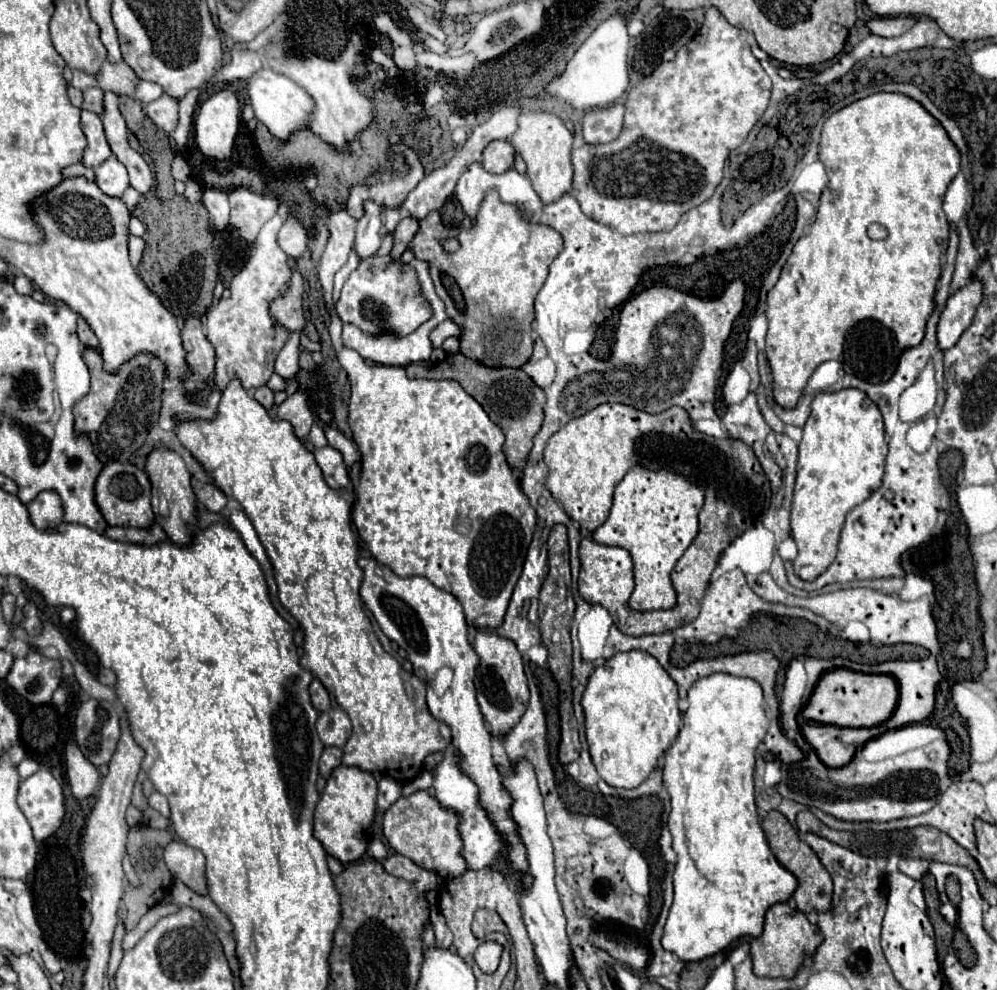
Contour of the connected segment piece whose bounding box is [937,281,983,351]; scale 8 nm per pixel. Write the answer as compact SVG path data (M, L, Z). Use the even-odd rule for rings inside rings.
M971 281L947 299L947 307L937 323L937 345L941 351L951 349L959 341L961 333L971 325L975 309L981 303L981 289L979 281Z

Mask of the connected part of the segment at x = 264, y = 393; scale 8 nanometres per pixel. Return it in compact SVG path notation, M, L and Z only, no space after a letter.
M267 385L257 387L257 391L253 391L253 397L255 397L267 411L273 409L273 391L271 391Z

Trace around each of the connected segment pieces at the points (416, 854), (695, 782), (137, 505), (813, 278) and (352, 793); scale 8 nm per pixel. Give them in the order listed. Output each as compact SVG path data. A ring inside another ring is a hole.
M415 791L409 797L401 797L389 811L385 811L383 835L397 853L413 859L427 871L435 871L445 881L463 875L467 869L465 859L461 857L457 815L449 809L443 809L427 791Z
M715 673L695 681L687 699L689 709L683 715L683 727L665 753L663 769L663 785L671 795L669 831L677 853L673 873L675 899L665 923L663 947L683 961L701 961L723 951L743 935L759 937L765 911L775 903L787 901L797 889L797 879L773 857L757 819L755 749L769 727L763 709L763 689L753 679Z
M107 463L95 481L95 503L109 525L119 527L149 527L155 521L151 511L151 483L143 469L131 463Z
M875 93L875 95L859 99L851 105L847 105L845 109L833 113L823 125L819 143L819 160L823 161L826 174L829 175L829 183L821 195L817 219L811 225L809 235L801 237L797 241L797 245L793 247L793 253L787 259L777 285L767 295L765 315L769 319L769 331L767 331L765 353L769 359L771 371L773 371L773 383L775 383L773 395L775 395L775 401L783 409L793 409L797 405L797 401L807 385L807 379L813 375L813 371L823 361L837 359L843 363L845 373L865 379L869 383L883 383L893 377L901 353L907 347L915 347L921 343L921 339L925 335L927 317L931 315L931 311L935 307L933 295L935 295L935 287L937 287L937 279L939 279L939 271L941 271L941 241L949 237L949 223L943 211L943 195L945 195L949 183L953 181L953 177L959 173L959 151L951 143L949 135L943 131L941 123L933 115L929 115L917 101L913 101L901 93Z
M339 765L331 773L331 777L327 779L327 787L315 807L315 837L323 843L325 851L329 855L337 857L341 863L359 861L365 855L367 845L371 841L371 831L373 831L371 825L375 819L375 809L377 809L377 781L375 781L375 777L367 771L359 771L359 767Z

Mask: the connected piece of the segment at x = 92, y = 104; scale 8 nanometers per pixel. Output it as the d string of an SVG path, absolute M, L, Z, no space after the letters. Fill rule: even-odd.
M91 87L83 93L83 109L93 111L97 115L103 115L103 89L101 87Z

